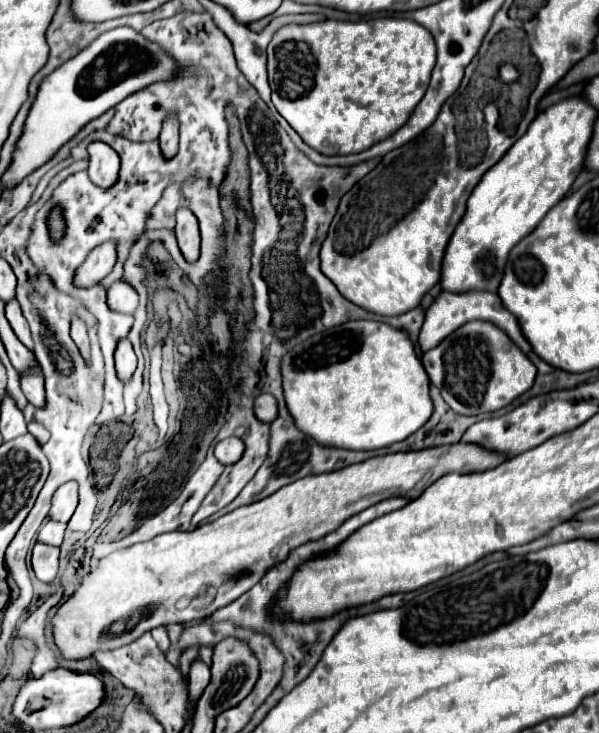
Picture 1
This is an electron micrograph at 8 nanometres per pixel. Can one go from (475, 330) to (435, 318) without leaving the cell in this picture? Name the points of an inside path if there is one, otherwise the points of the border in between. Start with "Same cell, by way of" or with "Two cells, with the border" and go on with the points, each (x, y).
Two cells, with the border (424, 353), (437, 346), (447, 336), (450, 336), (459, 326), (471, 320), (486, 320), (496, 324), (509, 335), (513, 342)

